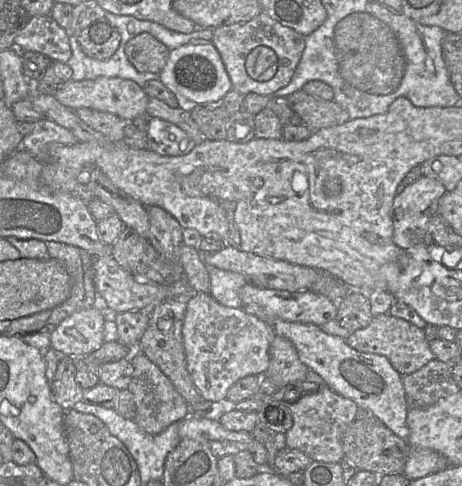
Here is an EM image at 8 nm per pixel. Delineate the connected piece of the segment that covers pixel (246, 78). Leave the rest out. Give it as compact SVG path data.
M262 11L247 22L215 28L212 43L221 56L233 90L243 96L248 93L272 96L291 81L305 48L305 37Z

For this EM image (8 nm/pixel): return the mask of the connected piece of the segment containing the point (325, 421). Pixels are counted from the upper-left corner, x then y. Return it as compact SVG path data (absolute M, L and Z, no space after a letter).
M295 381L264 398L252 397L239 402L232 402L226 398L220 403L212 404L217 404L214 416L218 416L232 410L257 412L272 401L286 402L292 414L293 425L284 433L286 448L297 449L313 461L340 463L343 460L342 436L348 425L357 418L359 406L352 399L343 397L327 385Z

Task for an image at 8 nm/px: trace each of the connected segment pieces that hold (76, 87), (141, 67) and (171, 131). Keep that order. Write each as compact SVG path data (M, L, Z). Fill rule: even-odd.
M98 77L95 79L74 81L63 84L53 95L62 105L76 110L90 108L114 114L128 122L147 113L149 96L136 82L117 77Z
M147 32L134 36L125 46L129 62L139 72L159 74L168 60L170 51L161 41Z
M150 117L147 140L148 149L162 156L183 156L196 145L184 130L158 117Z

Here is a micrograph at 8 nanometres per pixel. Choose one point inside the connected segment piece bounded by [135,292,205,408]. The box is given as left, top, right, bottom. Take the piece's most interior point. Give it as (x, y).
(162, 342)

